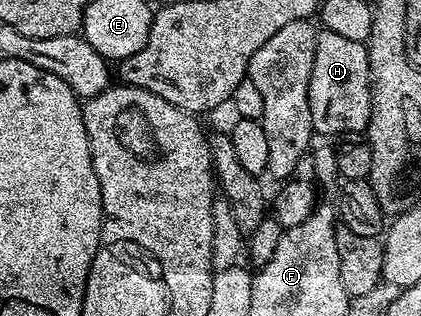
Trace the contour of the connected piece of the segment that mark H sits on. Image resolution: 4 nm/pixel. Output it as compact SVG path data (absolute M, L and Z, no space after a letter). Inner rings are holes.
M321 29L314 44L308 99L312 129L317 135L343 136L367 131L372 107L367 45L358 40L346 40L346 36L338 36L333 30Z

